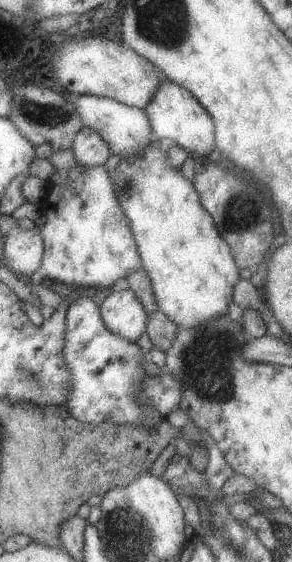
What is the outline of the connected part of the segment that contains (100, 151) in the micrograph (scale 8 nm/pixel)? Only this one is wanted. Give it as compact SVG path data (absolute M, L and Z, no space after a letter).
M82 126L73 136L71 150L75 160L83 167L104 166L111 155L105 141L87 126Z

